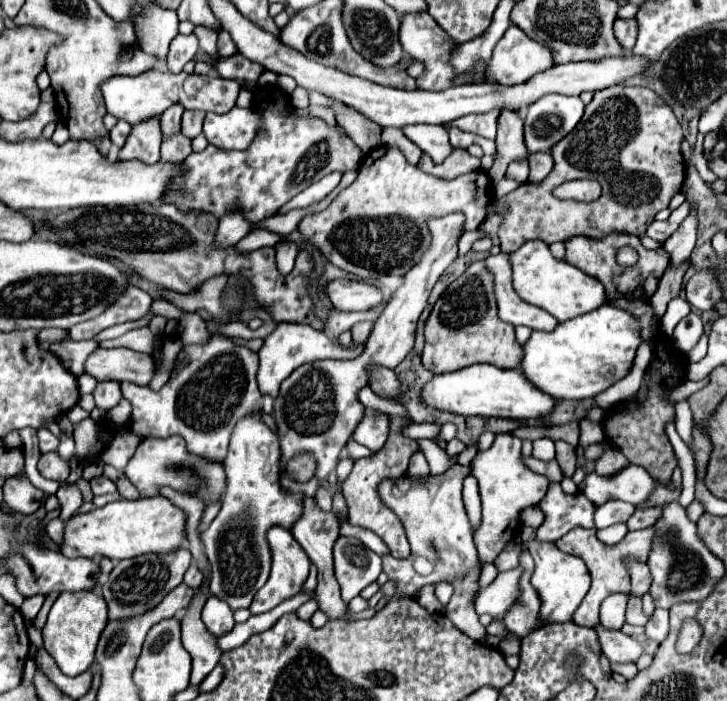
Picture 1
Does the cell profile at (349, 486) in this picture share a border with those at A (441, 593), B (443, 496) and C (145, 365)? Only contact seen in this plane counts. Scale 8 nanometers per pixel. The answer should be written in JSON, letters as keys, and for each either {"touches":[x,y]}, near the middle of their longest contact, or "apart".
{"A":"apart","B":{"touches":[397,515]},"C":"apart"}

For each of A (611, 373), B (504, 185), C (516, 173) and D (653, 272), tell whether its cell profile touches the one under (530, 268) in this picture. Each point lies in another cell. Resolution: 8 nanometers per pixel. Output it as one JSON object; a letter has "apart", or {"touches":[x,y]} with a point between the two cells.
{"A":{"touches":[582,314]},"B":"apart","C":"apart","D":{"touches":[589,275]}}

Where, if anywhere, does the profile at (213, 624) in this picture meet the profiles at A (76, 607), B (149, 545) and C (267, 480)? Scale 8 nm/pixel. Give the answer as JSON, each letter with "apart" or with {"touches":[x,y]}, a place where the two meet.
{"A":"apart","B":"apart","C":{"touches":[224,600]}}

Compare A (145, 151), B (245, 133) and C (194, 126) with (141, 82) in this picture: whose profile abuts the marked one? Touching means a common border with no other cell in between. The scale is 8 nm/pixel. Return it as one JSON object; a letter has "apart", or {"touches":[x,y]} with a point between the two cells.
{"A":{"touches":[145,120]},"B":{"touches":[221,114]},"C":{"touches":[195,110]}}

